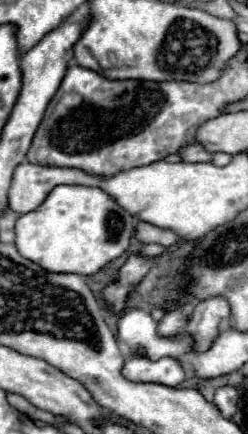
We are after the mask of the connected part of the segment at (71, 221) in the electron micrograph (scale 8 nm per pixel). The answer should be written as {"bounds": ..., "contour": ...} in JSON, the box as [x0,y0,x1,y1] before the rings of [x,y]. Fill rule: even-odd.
{"bounds":[16,185,134,277],"contour":[[[58,185],[32,213],[16,221],[16,249],[50,273],[76,273],[82,277],[98,273],[130,247],[134,217],[116,205],[102,189],[80,185]]]}

